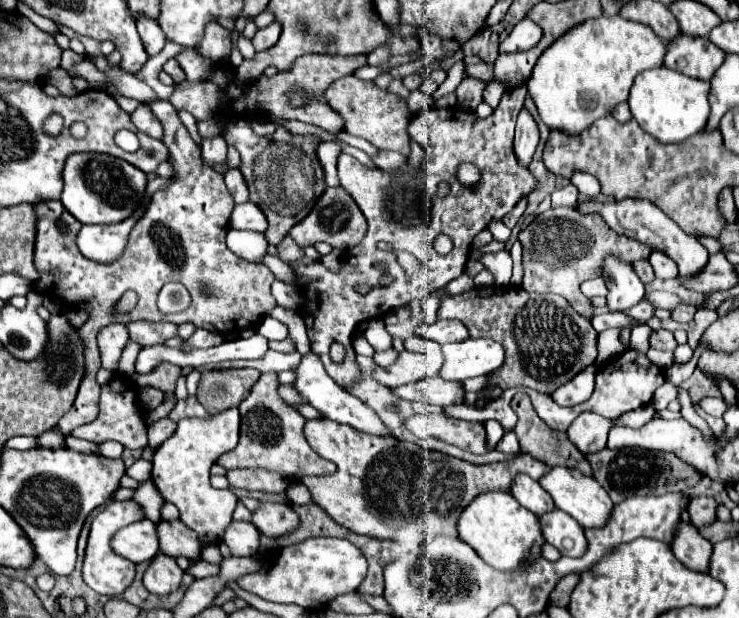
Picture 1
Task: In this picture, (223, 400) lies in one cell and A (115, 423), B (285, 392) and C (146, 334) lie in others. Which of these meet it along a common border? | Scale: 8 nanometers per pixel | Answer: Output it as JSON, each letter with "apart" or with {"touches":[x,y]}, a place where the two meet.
{"A":"apart","B":"apart","C":"apart"}

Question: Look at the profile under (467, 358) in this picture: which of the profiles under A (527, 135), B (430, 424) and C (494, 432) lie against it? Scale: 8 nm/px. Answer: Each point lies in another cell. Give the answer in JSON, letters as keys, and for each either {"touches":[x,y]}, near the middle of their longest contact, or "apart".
{"A":"apart","B":"apart","C":"apart"}

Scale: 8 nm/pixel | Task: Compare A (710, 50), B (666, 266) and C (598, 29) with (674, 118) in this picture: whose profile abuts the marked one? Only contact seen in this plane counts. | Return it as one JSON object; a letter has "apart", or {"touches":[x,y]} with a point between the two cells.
{"A":{"touches":[685,74]},"B":"apart","C":{"touches":[638,75]}}

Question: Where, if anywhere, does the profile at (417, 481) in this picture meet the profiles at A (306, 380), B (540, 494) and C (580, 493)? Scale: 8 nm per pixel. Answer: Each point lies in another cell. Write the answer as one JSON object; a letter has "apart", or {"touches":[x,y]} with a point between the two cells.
{"A":{"touches":[354,427]},"B":{"touches":[524,474]},"C":{"touches":[545,474]}}

